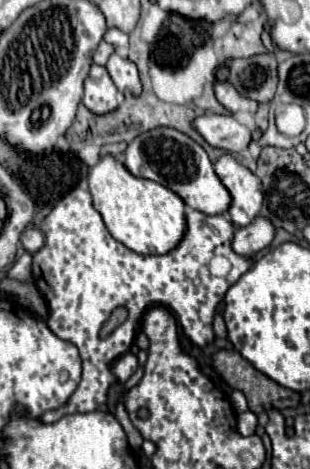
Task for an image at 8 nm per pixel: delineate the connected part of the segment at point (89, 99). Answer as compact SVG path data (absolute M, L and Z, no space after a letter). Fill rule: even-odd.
M97 64L91 66L91 72L85 80L83 104L97 116L117 110L117 106L119 106L117 88L105 66L97 66Z

